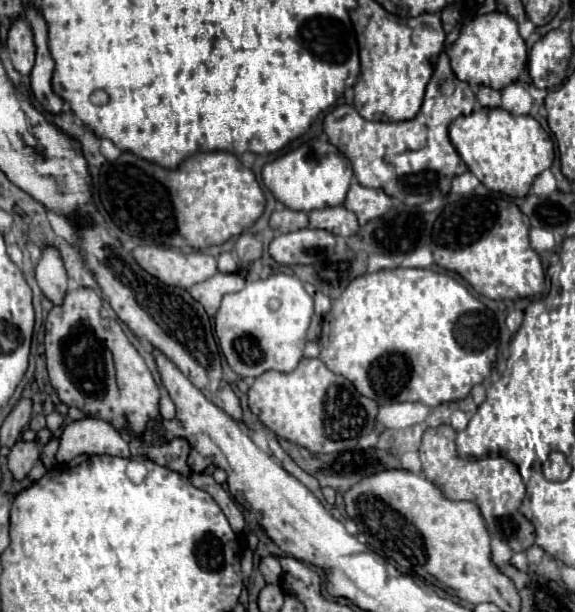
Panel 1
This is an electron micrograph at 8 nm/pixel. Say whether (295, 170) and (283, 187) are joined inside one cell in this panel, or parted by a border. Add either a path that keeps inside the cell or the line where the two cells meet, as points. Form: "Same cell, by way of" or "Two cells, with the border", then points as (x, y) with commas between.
Same cell, by way of (297, 184)

